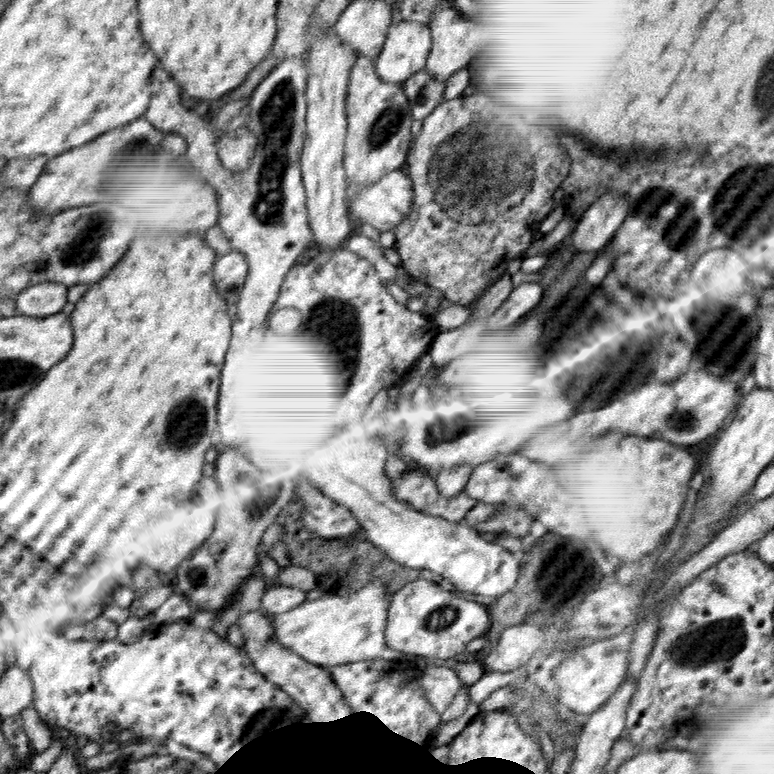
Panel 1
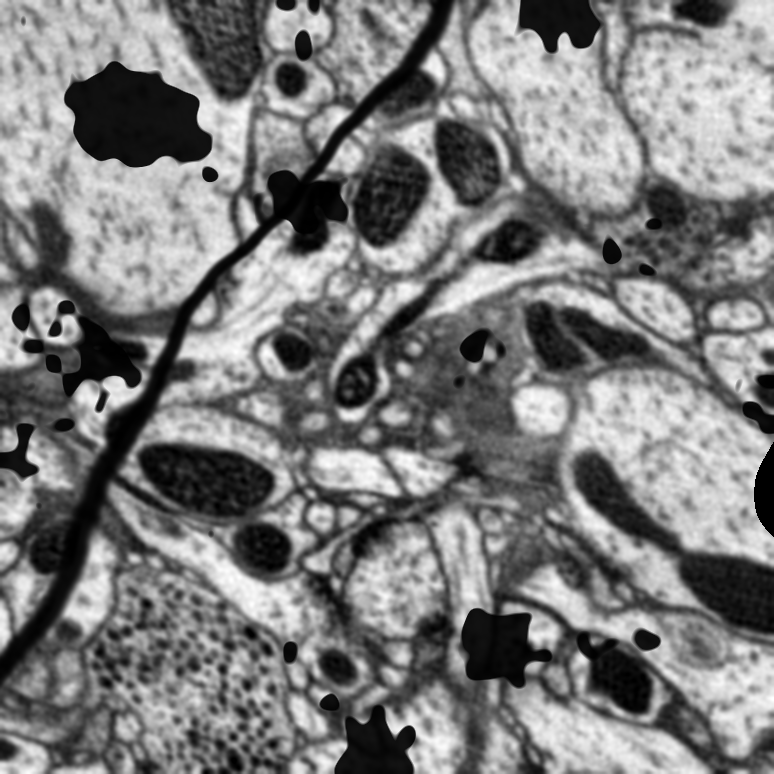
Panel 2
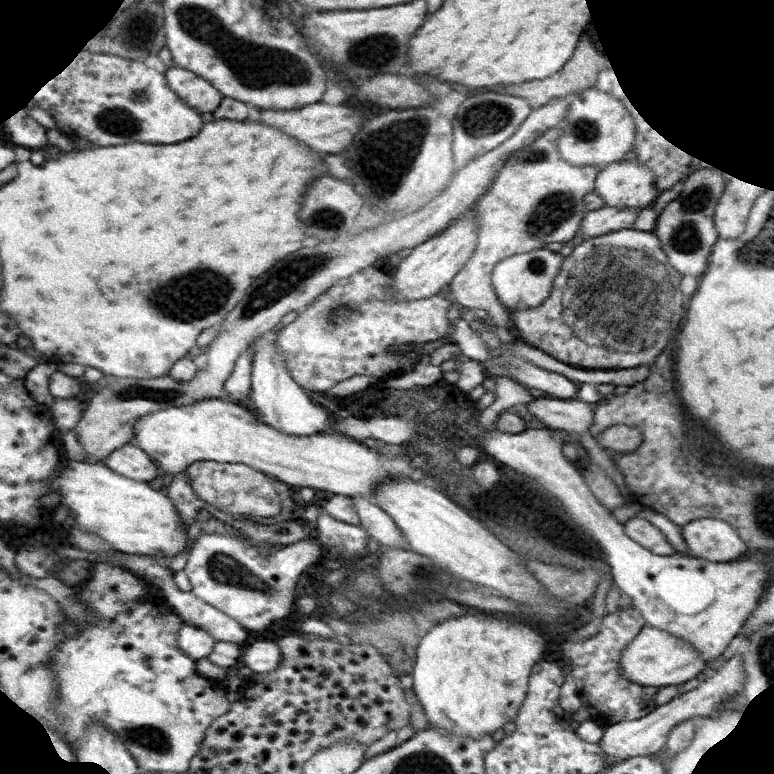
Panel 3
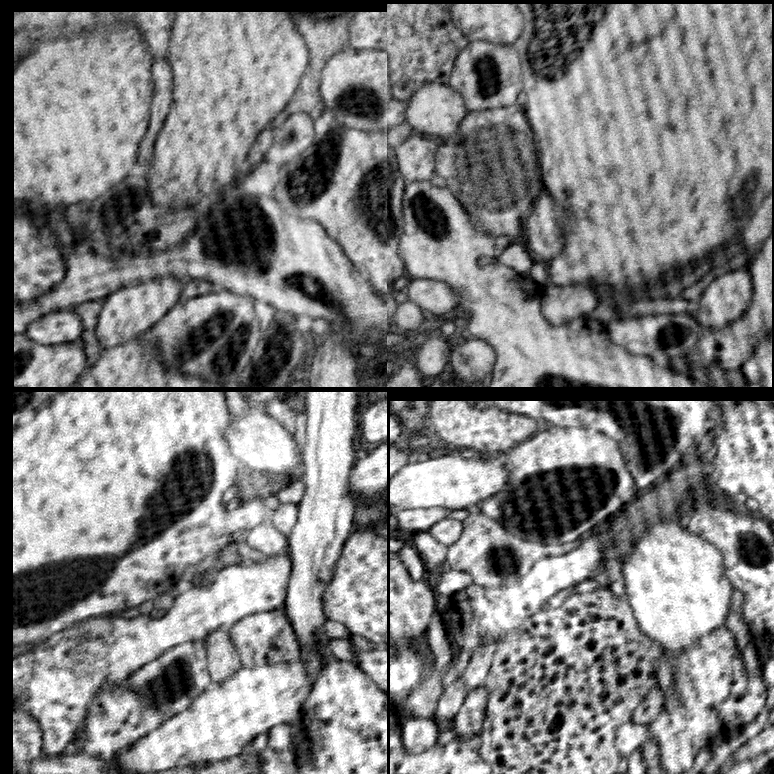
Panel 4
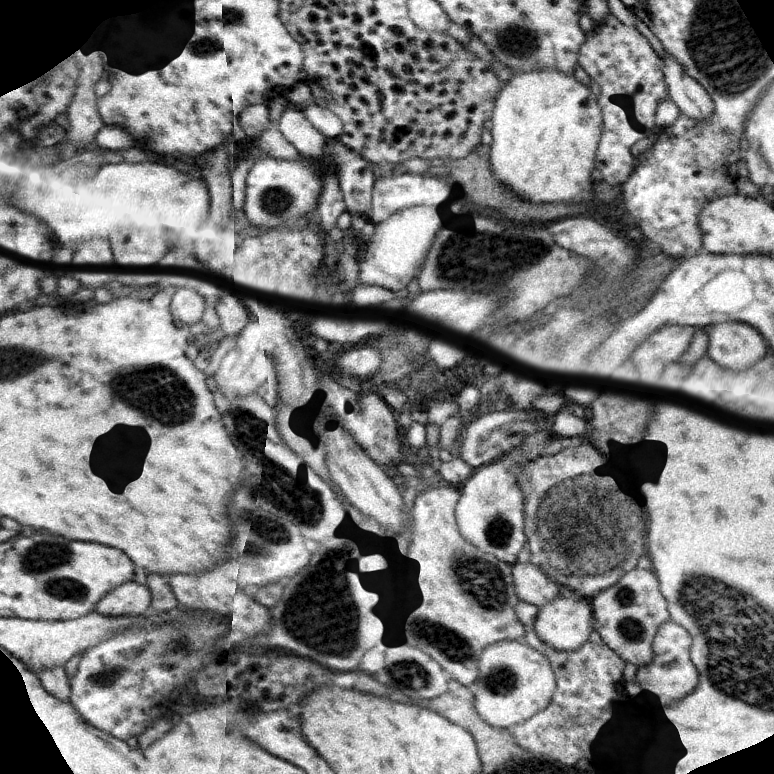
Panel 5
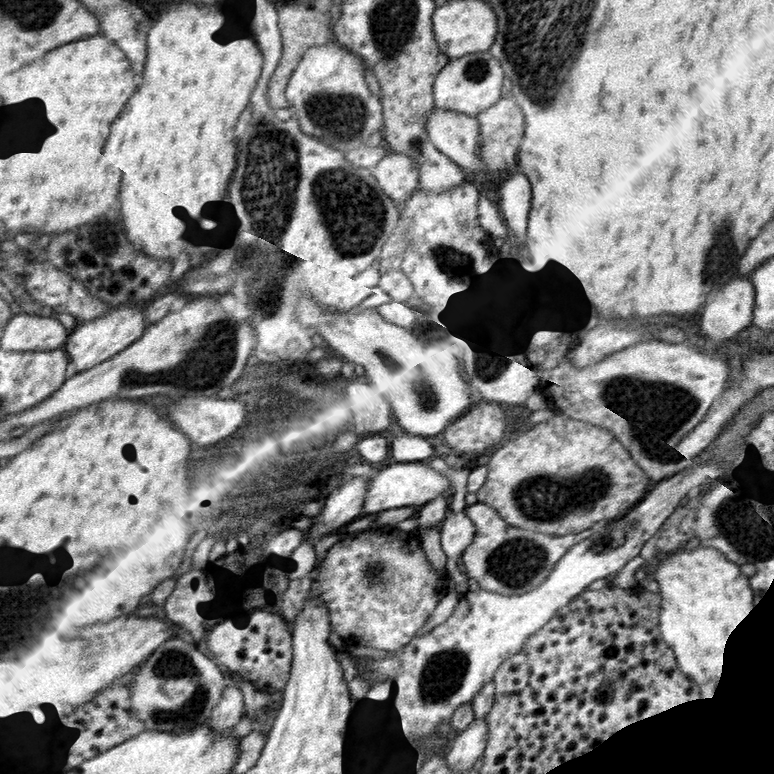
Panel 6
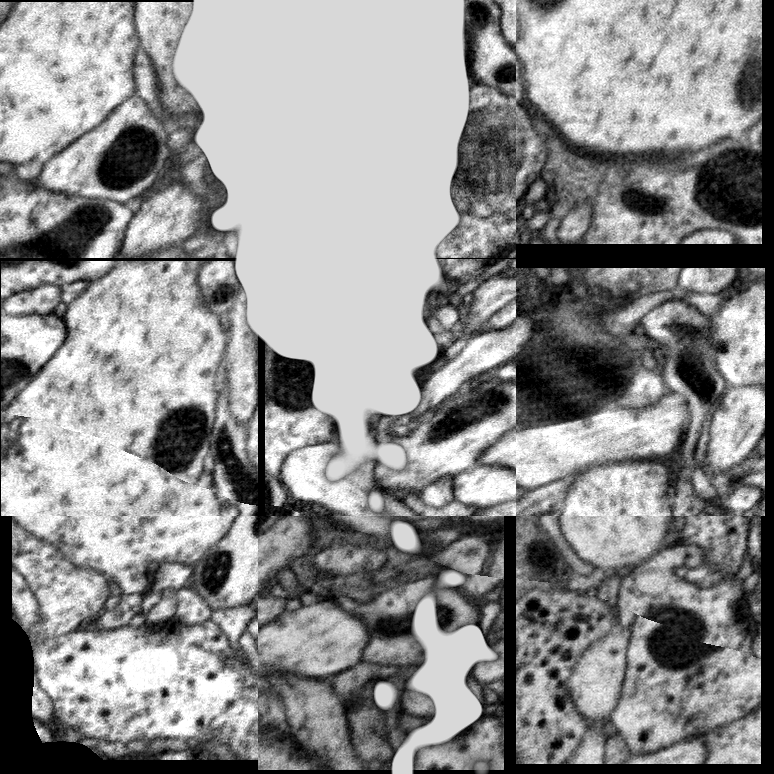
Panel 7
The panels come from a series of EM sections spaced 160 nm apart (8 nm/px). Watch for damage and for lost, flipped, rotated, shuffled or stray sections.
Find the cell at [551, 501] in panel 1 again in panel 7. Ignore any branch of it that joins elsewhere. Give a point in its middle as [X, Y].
[484, 485]

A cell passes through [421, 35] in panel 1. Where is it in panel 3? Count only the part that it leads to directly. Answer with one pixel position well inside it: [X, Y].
[632, 185]

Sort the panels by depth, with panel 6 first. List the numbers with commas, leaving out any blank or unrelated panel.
6, 2, 4, 5, 3, 7, 1

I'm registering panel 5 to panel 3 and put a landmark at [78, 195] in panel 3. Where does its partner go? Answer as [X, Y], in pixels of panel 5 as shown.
[34, 478]

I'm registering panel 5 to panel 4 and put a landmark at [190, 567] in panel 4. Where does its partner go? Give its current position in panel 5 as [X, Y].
[111, 310]

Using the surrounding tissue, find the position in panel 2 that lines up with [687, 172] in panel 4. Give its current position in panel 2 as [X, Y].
[95, 176]

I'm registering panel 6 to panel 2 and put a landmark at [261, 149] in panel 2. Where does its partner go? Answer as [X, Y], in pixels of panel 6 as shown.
[507, 138]

